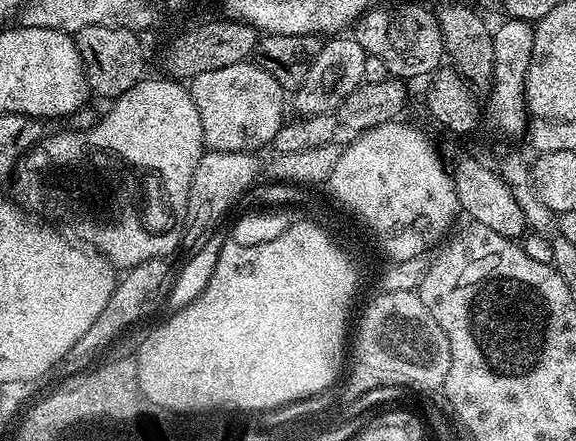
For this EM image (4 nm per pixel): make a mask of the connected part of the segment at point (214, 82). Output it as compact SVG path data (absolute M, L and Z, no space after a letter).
M247 60L228 64L228 68L200 72L200 76L189 79L188 89L196 104L196 112L200 112L202 141L206 150L258 152L261 146L279 137L287 117L288 94L276 76L268 76L257 62Z

